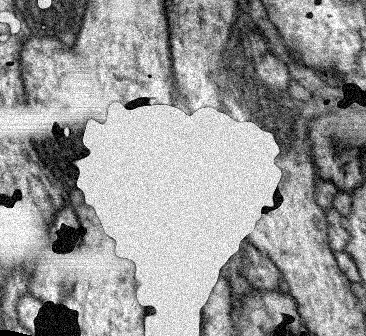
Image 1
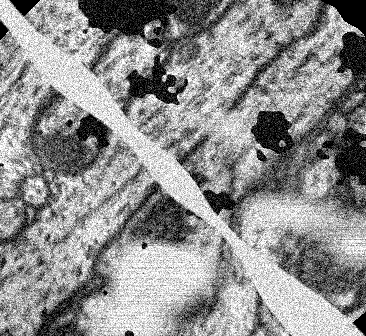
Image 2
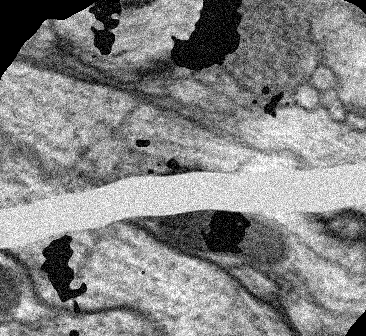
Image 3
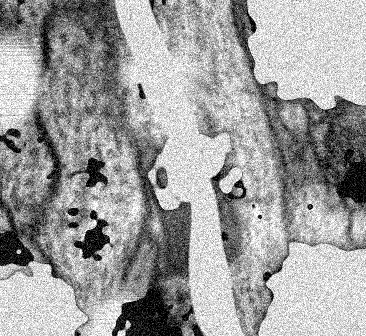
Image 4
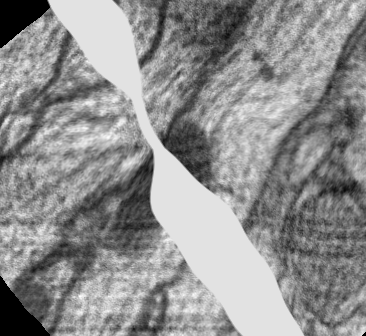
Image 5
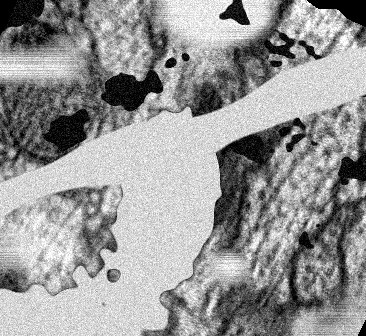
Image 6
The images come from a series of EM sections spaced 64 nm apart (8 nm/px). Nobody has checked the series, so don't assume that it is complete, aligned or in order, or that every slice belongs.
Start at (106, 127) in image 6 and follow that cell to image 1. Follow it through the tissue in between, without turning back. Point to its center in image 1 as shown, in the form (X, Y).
(272, 70)

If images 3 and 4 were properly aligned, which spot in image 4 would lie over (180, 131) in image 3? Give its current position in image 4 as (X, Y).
(254, 131)

